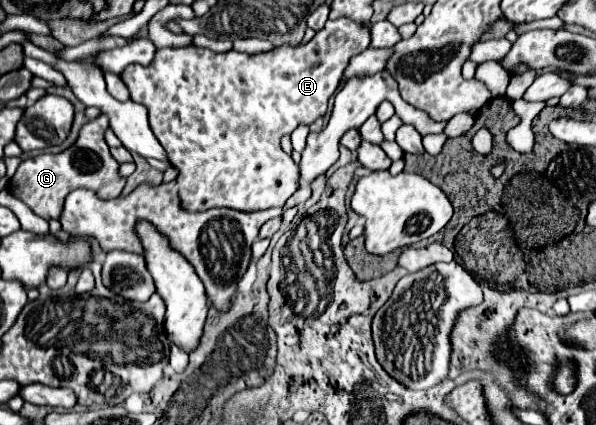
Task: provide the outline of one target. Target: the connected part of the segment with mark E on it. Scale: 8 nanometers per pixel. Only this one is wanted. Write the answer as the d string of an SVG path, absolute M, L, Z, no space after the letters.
M338 18L336 22L328 20L326 26L322 30L316 32L316 36L310 42L302 42L298 46L276 46L268 52L260 52L260 54L246 54L246 52L222 52L216 54L212 50L206 48L198 48L198 46L184 46L184 48L162 48L156 50L156 60L150 62L148 66L140 66L140 64L132 64L126 66L126 70L120 74L122 82L128 86L130 90L130 98L138 104L144 104L148 108L148 116L150 116L150 126L158 138L158 142L164 146L164 150L168 152L168 160L170 164L178 170L178 188L180 188L180 200L182 206L186 210L208 210L214 206L226 206L226 208L234 208L234 210L244 210L244 212L254 212L254 210L266 210L272 206L284 206L284 202L290 198L290 194L296 192L296 178L298 178L298 164L292 162L292 158L288 154L284 154L284 150L280 148L280 140L282 136L290 134L296 126L300 124L312 124L316 118L324 116L328 110L328 100L330 96L338 90L340 84L340 76L344 72L344 68L348 66L350 58L360 54L362 50L366 50L370 46L370 30L358 26L356 22L348 20L348 18Z

